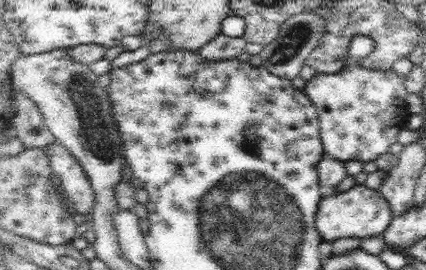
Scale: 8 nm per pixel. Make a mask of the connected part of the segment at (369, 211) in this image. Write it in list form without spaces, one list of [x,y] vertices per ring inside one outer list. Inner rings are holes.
[[[368,183],[355,185],[349,191],[326,193],[321,202],[317,225],[324,241],[334,242],[338,238],[359,237],[368,238],[385,232],[395,219],[392,203],[382,194],[381,190],[368,186]]]

